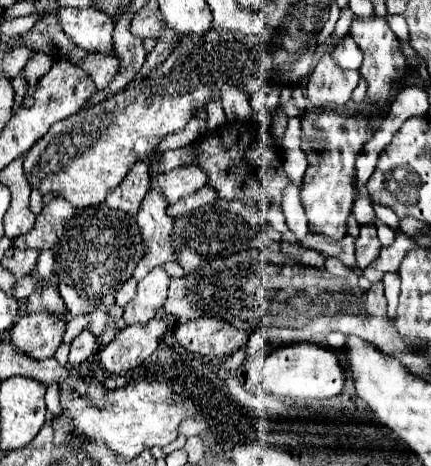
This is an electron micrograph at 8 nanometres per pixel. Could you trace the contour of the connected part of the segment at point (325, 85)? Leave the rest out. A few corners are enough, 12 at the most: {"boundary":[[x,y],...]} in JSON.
{"boundary":[[323,53],[307,83],[311,107],[339,109],[359,73]]}

